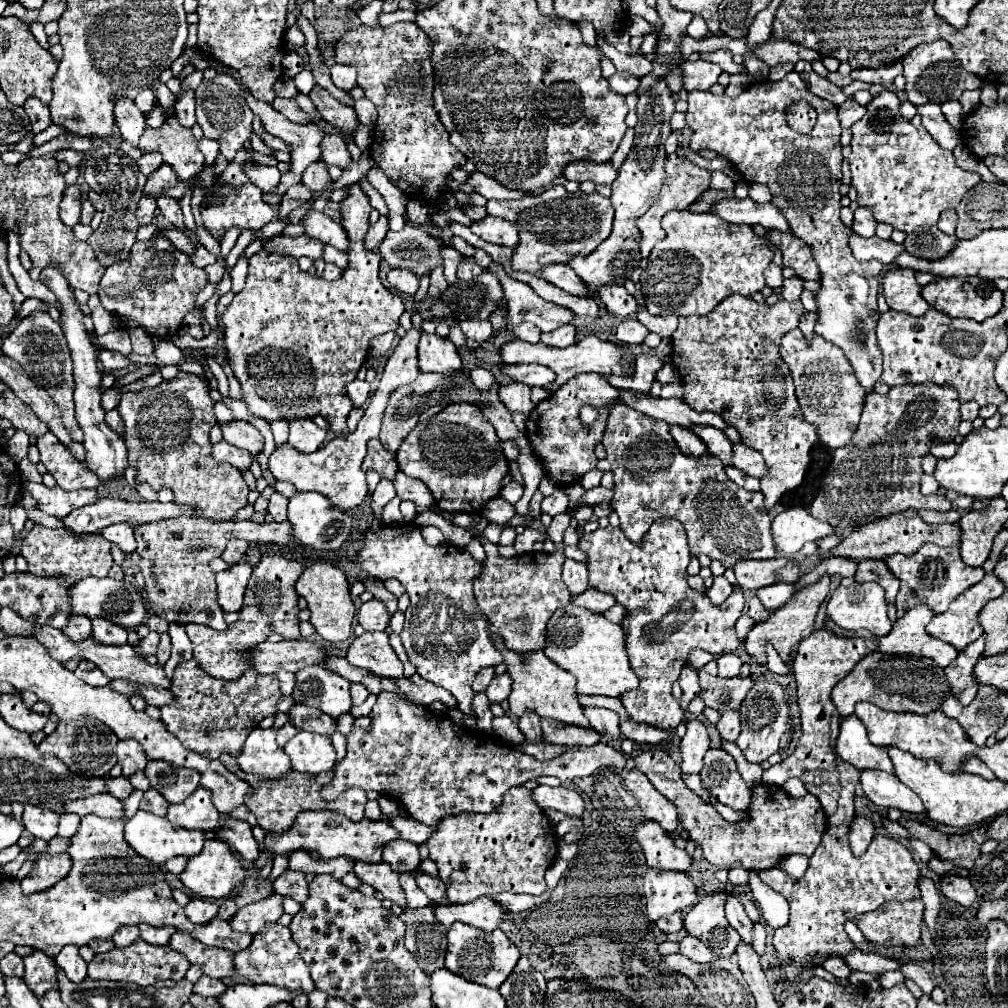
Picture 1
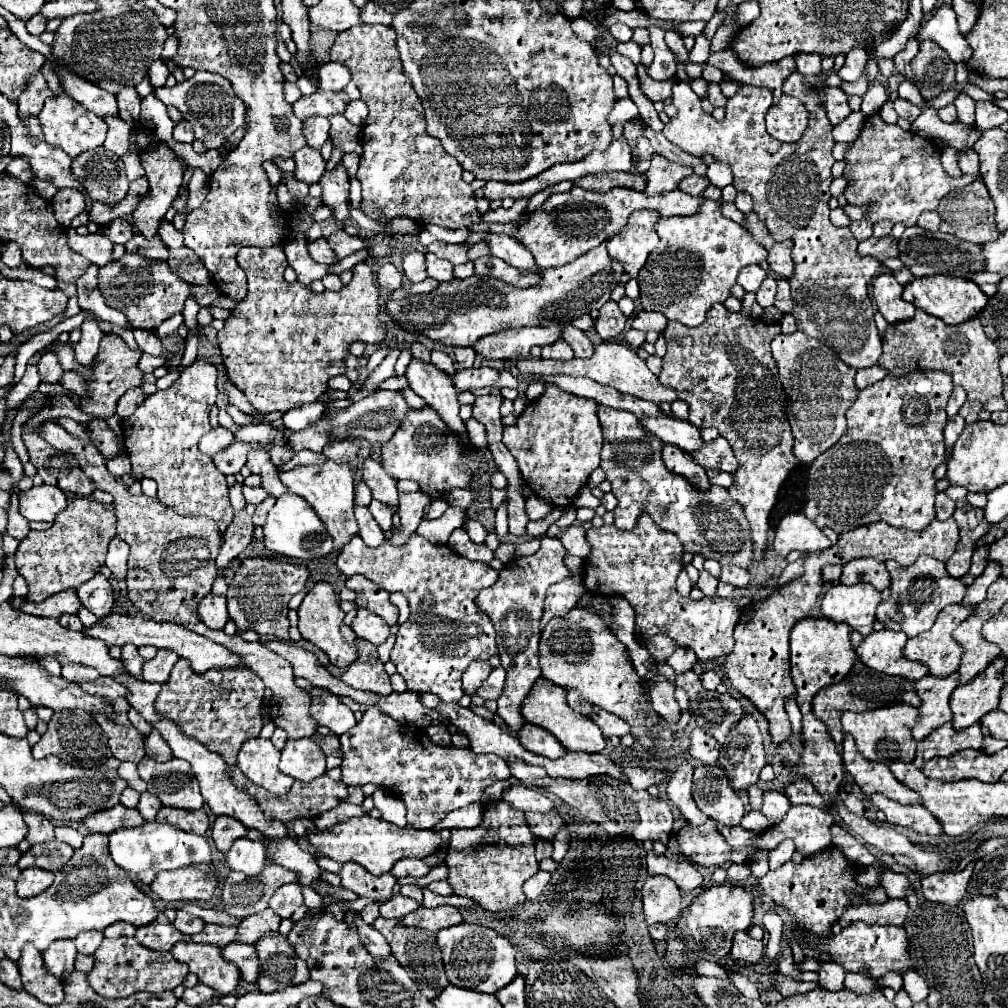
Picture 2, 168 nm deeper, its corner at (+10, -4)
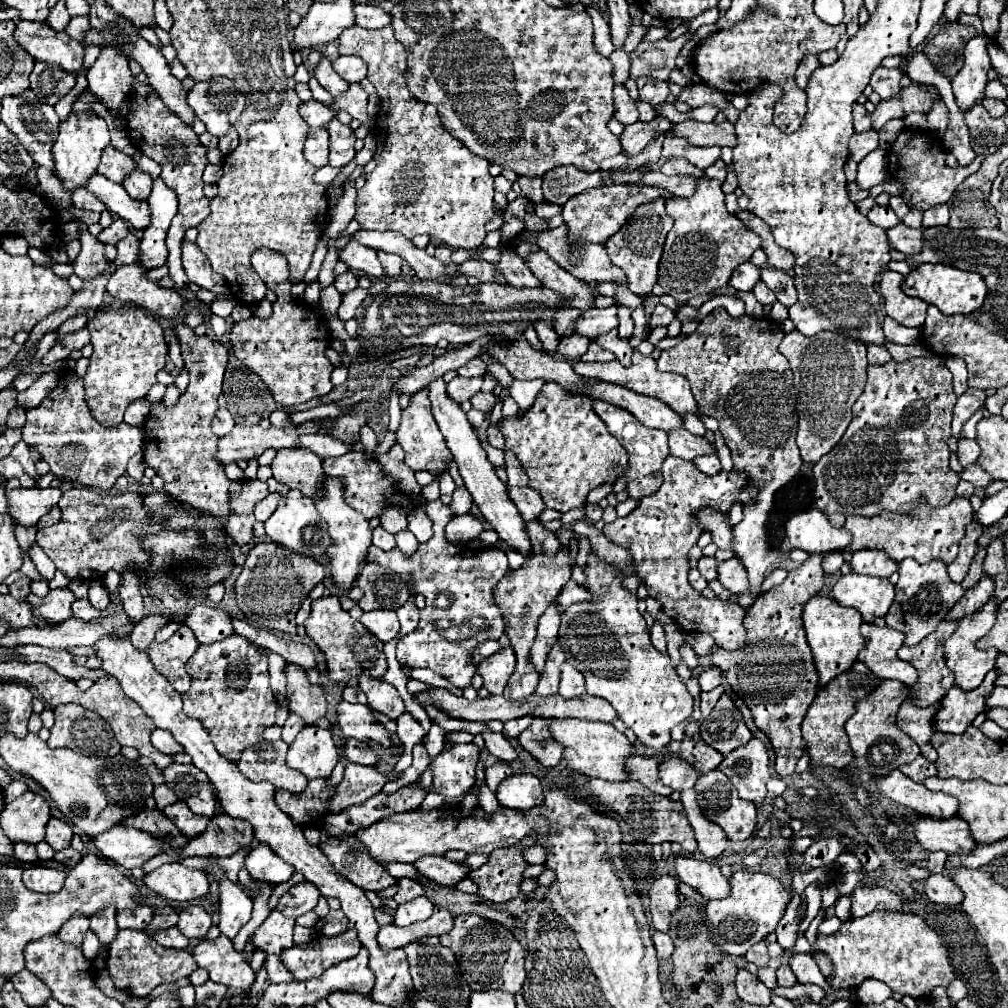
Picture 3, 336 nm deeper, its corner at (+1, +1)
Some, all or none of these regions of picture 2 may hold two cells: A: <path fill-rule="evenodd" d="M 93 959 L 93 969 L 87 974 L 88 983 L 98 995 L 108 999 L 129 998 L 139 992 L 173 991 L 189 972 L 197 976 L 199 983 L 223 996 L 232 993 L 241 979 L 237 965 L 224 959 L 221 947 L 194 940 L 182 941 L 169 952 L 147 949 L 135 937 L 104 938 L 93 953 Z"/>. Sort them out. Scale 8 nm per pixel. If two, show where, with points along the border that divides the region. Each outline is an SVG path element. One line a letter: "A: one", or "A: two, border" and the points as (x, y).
A: two, border (171, 951), (171, 954), (182, 962), (189, 971)

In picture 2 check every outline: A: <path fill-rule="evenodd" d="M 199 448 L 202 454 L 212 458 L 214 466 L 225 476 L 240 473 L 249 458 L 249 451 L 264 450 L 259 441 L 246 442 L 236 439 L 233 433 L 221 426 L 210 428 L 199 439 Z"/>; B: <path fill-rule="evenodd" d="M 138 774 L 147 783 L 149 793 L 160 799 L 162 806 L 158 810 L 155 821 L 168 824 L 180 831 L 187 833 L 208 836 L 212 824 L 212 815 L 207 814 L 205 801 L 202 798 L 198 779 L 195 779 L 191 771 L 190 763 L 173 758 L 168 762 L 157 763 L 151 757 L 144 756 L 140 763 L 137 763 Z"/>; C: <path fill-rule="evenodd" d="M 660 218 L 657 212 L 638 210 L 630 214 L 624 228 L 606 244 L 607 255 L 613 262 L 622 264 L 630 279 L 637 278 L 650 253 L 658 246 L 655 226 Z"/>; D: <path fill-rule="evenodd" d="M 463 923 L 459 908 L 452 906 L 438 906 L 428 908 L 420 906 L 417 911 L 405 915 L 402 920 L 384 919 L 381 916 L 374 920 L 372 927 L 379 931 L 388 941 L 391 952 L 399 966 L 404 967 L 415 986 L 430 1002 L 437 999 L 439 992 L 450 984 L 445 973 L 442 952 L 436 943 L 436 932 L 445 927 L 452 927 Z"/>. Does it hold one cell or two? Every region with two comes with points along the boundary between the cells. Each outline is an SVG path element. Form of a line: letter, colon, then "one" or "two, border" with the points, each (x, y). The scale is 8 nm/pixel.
A: two, border (234, 439), (222, 449), (210, 457)
B: two, border (163, 806), (187, 810), (196, 810), (203, 807)
C: one
D: two, border (401, 920), (401, 925), (417, 929), (428, 929), (435, 932)

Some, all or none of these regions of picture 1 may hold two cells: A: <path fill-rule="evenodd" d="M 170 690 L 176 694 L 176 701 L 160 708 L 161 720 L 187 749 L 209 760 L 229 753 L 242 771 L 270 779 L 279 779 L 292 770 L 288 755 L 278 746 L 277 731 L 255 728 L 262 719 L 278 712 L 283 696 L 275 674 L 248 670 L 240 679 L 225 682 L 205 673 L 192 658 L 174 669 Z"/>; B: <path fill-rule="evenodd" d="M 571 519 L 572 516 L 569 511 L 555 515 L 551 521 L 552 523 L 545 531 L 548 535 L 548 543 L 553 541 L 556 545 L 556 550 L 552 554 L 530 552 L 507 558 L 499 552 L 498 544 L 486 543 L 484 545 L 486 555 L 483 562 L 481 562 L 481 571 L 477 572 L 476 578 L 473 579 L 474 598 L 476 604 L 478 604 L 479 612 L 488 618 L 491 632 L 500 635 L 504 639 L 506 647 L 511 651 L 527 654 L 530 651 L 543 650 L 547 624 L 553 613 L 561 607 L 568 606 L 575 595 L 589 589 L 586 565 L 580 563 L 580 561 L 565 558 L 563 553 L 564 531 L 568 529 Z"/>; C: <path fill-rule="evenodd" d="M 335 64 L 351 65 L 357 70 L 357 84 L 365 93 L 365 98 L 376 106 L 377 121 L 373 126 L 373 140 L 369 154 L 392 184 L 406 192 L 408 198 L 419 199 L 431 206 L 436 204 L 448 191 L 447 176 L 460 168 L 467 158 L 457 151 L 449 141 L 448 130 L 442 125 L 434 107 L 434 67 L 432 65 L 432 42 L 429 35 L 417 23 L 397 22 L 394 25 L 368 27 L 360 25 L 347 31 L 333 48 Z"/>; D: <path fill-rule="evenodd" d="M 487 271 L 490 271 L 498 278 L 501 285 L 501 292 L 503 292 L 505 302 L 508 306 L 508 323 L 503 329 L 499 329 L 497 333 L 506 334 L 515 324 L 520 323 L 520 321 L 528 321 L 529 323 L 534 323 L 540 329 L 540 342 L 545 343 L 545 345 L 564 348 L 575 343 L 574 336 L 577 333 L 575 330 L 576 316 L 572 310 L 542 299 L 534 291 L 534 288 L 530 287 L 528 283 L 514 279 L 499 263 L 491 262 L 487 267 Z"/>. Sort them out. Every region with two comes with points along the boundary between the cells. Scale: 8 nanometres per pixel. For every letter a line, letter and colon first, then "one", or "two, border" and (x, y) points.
A: two, border (254, 727), (248, 731), (240, 752), (235, 757)
B: two, border (565, 558), (562, 563), (560, 577), (564, 586), (574, 596)
C: one
D: two, border (574, 323), (565, 322), (549, 331), (541, 332)

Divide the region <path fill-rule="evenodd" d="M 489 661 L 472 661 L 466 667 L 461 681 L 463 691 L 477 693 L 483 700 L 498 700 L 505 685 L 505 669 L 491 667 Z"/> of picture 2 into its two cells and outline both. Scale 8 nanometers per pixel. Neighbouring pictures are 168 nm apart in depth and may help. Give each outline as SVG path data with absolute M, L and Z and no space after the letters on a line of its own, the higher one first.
M472 661L466 667L461 681L463 691L467 693L476 693L476 690L482 685L483 680L487 678L493 669L489 661Z
M502 666L493 667L476 693L483 700L498 700L505 685L505 669Z

